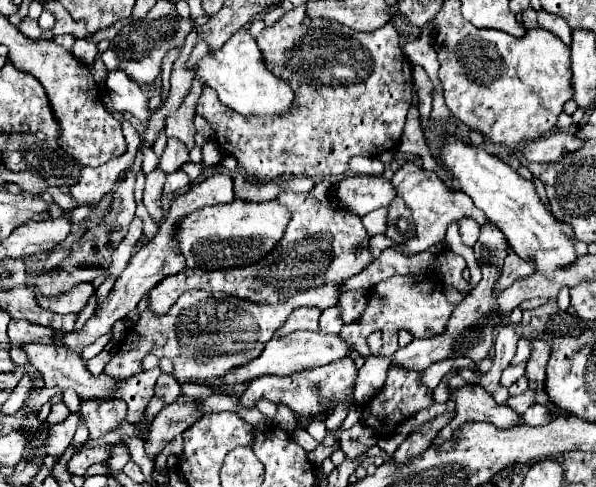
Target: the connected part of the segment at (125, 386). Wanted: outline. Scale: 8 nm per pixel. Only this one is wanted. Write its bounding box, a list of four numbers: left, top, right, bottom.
[21,344,161,426]

